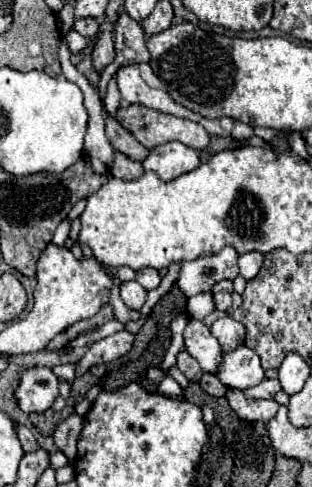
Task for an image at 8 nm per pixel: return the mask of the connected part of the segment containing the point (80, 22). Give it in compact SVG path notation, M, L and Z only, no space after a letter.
M78 18L76 22L74 22L74 30L78 32L78 34L82 34L84 38L88 38L88 40L92 40L94 36L96 36L96 32L98 32L98 20L96 18Z

